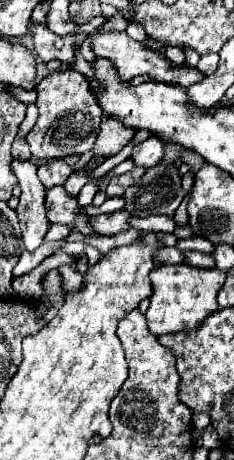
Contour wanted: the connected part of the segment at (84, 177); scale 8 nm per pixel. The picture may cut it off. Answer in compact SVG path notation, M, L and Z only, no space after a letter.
M86 169L86 171L80 171L80 173L74 173L66 179L66 185L64 189L70 193L70 197L78 197L80 189L90 181L90 175L92 175L92 169Z

